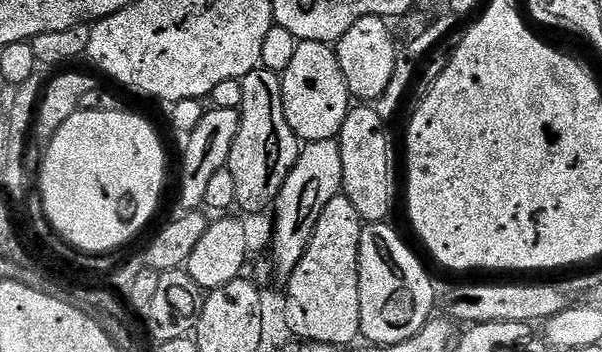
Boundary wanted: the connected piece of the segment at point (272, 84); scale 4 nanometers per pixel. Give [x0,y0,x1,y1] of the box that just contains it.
[225,68,301,214]

